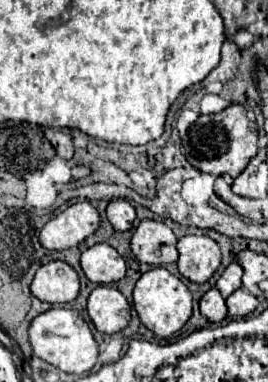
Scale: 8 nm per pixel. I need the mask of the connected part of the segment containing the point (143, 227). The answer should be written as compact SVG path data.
M141 220L131 238L131 250L145 264L177 262L177 236L163 222Z

